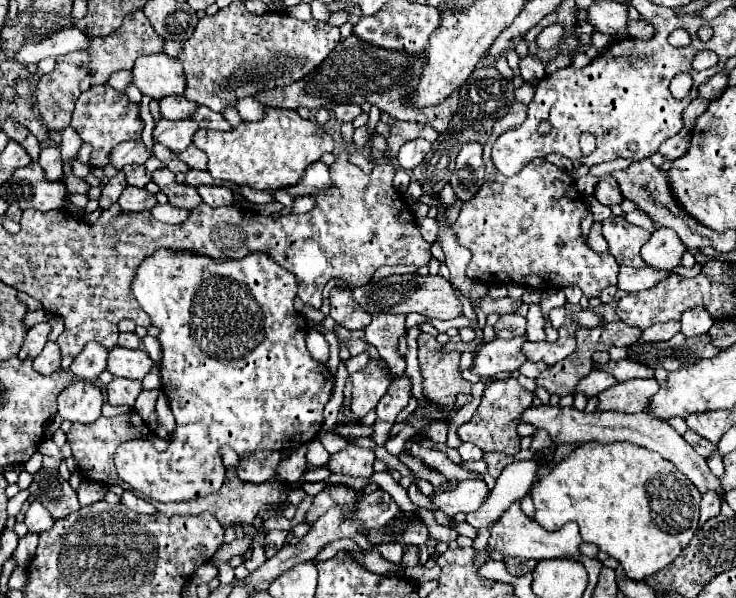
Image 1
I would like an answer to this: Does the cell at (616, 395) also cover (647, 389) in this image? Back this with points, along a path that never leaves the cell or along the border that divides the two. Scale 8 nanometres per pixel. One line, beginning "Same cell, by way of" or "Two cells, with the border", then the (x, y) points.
Same cell, by way of (631, 389)

